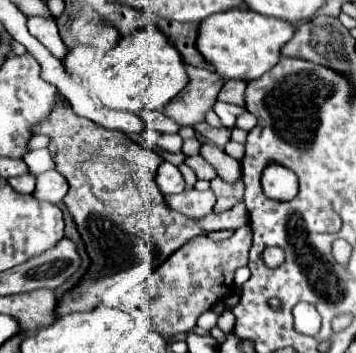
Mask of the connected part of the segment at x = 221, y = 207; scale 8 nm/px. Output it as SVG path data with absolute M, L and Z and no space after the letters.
M215 177L211 181L211 191L217 197L217 203L213 207L213 213L219 213L219 211L227 211L227 209L231 209L231 207L235 207L237 203L243 201L245 185L243 185L241 179L237 183L227 183L221 177Z

